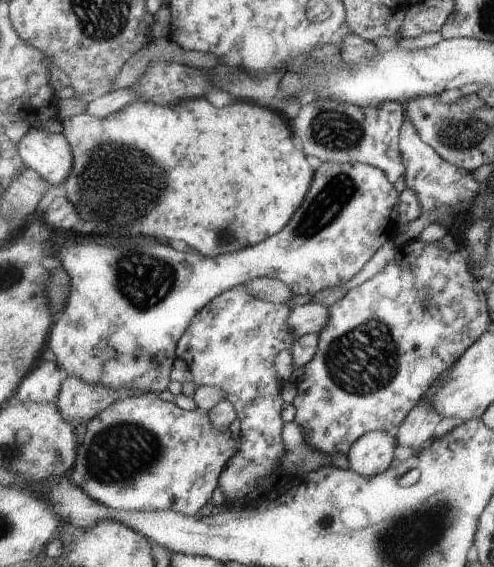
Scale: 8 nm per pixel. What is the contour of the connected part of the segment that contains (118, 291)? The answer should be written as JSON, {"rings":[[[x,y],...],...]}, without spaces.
{"rings":[[[329,161],[319,162],[316,172],[317,174],[315,175],[313,184],[311,184],[310,191],[307,193],[306,199],[298,208],[298,212],[295,213],[294,217],[287,223],[287,226],[285,226],[281,232],[275,234],[275,236],[267,238],[266,241],[247,247],[246,249],[241,249],[237,253],[227,253],[215,258],[209,258],[199,254],[199,252],[177,252],[175,248],[171,248],[171,246],[167,246],[167,244],[161,244],[161,242],[157,242],[155,238],[135,236],[135,238],[123,238],[121,250],[119,250],[119,246],[109,248],[109,246],[98,246],[87,242],[78,245],[75,243],[75,246],[63,248],[61,254],[54,254],[54,256],[62,260],[63,266],[67,269],[72,280],[72,289],[68,305],[65,308],[65,314],[52,326],[52,331],[48,338],[47,349],[51,350],[56,357],[55,364],[65,370],[69,377],[78,377],[91,385],[102,385],[103,387],[110,387],[111,389],[129,389],[137,393],[159,394],[163,392],[163,390],[167,390],[169,384],[171,384],[172,378],[170,376],[178,357],[177,348],[179,339],[186,333],[186,330],[191,326],[191,322],[194,321],[199,311],[203,310],[209,302],[225,291],[231,290],[239,285],[245,285],[254,278],[269,277],[290,284],[296,294],[316,295],[319,291],[342,285],[344,282],[349,282],[351,278],[355,278],[355,276],[369,264],[370,260],[375,256],[375,253],[377,253],[386,242],[393,241],[398,235],[398,229],[400,228],[400,212],[398,209],[400,205],[399,192],[395,190],[395,186],[393,186],[393,183],[383,170],[365,163],[337,164]]]}

